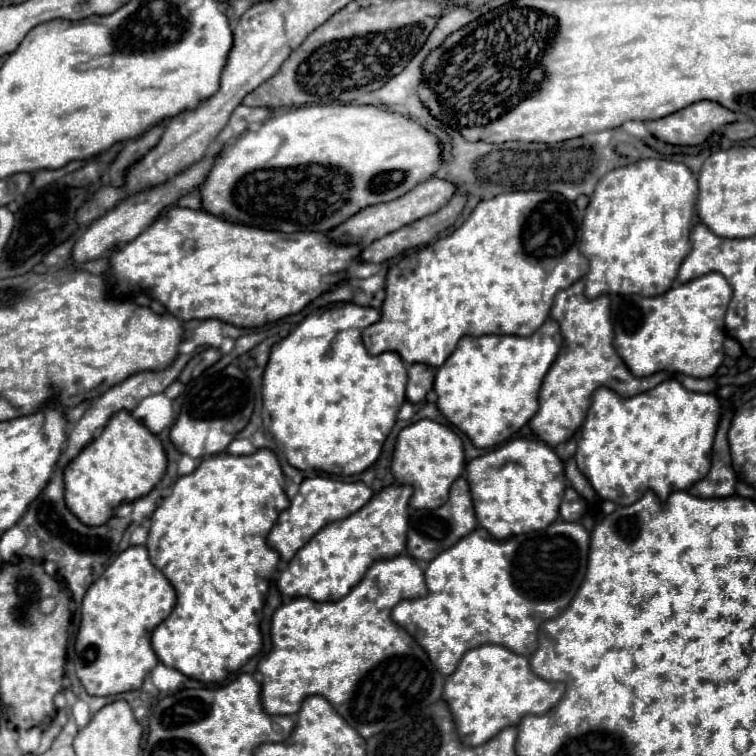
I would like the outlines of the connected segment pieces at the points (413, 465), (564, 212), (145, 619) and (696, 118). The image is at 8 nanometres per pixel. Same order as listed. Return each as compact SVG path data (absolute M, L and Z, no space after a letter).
M418 420L406 426L396 440L392 454L392 474L398 482L412 484L414 496L410 506L416 510L434 510L448 500L448 490L452 482L464 472L464 446L460 436L434 420Z
M532 190L532 192L498 194L496 198L480 200L478 206L472 210L472 214L464 220L464 224L458 226L450 236L438 238L434 244L430 244L430 246L426 246L422 250L416 250L412 254L402 256L402 260L388 270L386 300L382 304L382 318L376 324L362 330L362 340L364 340L366 350L370 354L382 354L386 350L392 350L392 352L398 352L402 356L402 360L408 362L408 364L422 362L422 364L438 368L438 366L444 364L448 354L452 354L452 350L456 348L456 342L466 334L474 334L474 336L480 336L480 334L518 334L518 336L534 334L542 326L542 322L550 316L550 308L552 308L556 292L568 288L570 284L574 284L576 280L580 280L588 272L588 260L578 250L580 222L582 222L582 214L572 202L568 202L560 194L552 194L552 192L544 192L544 190L542 192Z
M130 546L104 570L104 574L88 588L82 602L82 622L76 636L76 674L88 694L94 696L112 696L130 690L138 690L150 670L158 664L158 658L152 650L150 636L154 628L168 618L176 604L176 592L172 584L164 578L156 566L152 566L146 546Z
M702 100L660 120L646 122L646 128L662 142L680 146L698 146L714 130L732 124L734 120L736 114L732 110L720 106L718 102Z

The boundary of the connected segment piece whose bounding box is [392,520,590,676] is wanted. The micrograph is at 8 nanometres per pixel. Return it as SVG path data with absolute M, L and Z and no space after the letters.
M556 520L546 530L502 542L476 528L430 562L424 572L428 596L398 602L392 618L416 636L444 676L456 670L468 648L484 642L532 656L540 624L568 608L582 584L588 546L590 534L578 522Z

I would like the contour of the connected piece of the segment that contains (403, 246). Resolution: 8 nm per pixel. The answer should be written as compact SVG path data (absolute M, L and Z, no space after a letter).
M456 194L438 212L428 214L428 216L408 224L408 226L402 226L400 230L396 230L392 234L386 234L384 238L380 238L380 240L372 242L370 246L366 246L358 260L380 264L380 262L390 260L394 256L400 256L402 252L406 252L410 248L428 244L438 232L442 232L442 230L446 230L448 226L454 224L454 220L460 214L464 202L466 202L466 198Z

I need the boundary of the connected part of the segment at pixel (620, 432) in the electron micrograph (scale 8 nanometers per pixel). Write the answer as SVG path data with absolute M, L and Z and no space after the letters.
M666 380L632 398L598 388L574 458L602 500L632 504L646 490L654 490L660 500L666 500L670 492L688 490L708 474L718 418L716 396L690 392L676 380Z

